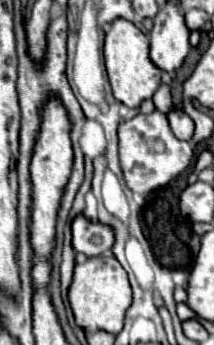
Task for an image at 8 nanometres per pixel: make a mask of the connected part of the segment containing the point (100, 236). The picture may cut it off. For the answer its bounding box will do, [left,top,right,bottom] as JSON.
[73,215,115,257]

